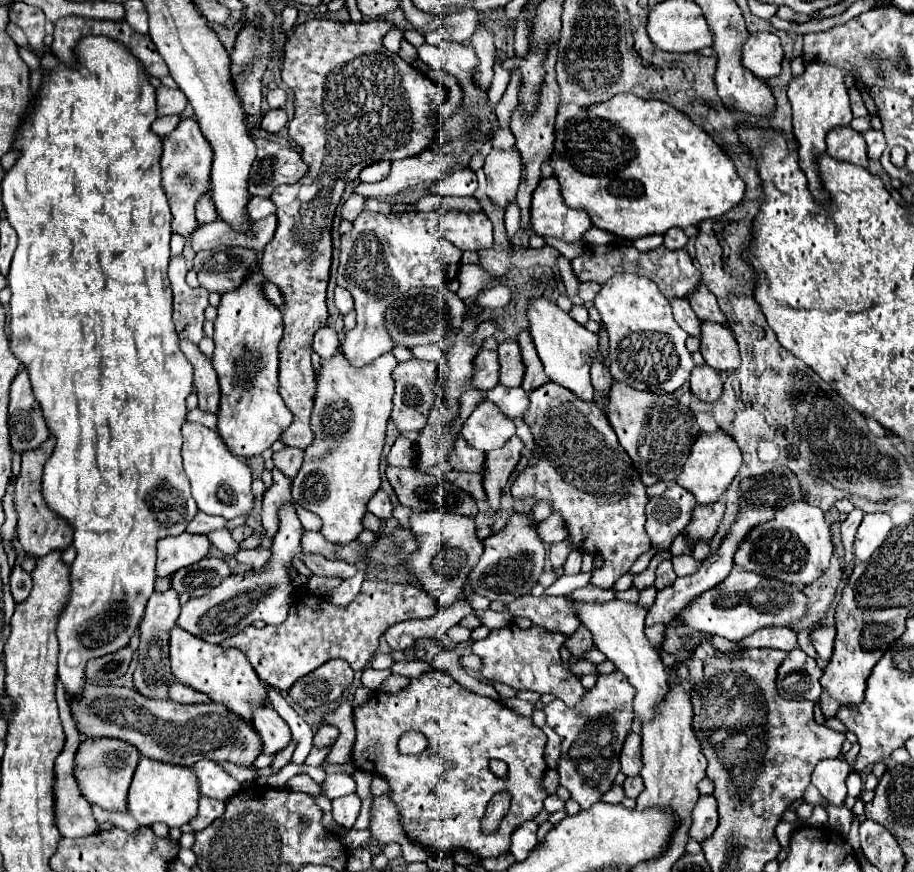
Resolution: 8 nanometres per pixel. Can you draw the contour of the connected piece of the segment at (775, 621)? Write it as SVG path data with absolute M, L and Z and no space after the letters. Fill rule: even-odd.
M735 566L719 586L695 598L677 618L685 620L695 630L705 630L731 642L739 642L765 626L791 628L793 622L805 618L807 604L809 600L799 588L773 578L763 578L761 574L753 574Z

